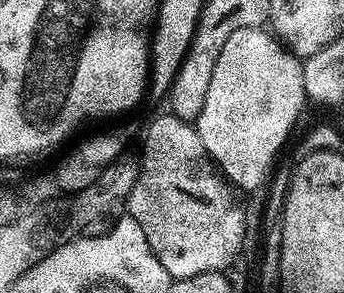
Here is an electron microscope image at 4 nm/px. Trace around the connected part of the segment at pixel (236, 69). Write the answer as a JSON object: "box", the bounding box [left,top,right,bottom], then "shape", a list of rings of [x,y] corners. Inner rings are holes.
{"box":[200,33,304,185],"shape":[[[254,33],[234,35],[224,45],[220,45],[220,57],[212,69],[208,89],[204,93],[204,109],[200,122],[202,144],[212,153],[216,165],[228,177],[238,183],[254,185],[262,175],[266,162],[278,151],[278,146],[286,139],[286,134],[298,123],[304,108],[303,72],[290,63],[265,38],[257,39]]]}

